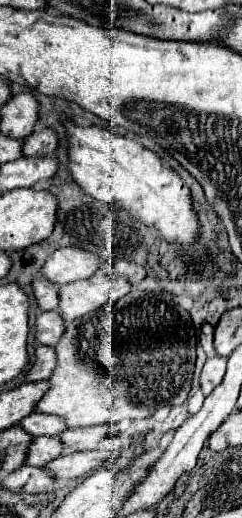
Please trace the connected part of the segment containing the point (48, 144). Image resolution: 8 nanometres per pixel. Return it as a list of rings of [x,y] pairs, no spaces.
[[[43,128],[25,138],[23,156],[49,156],[55,152],[57,146],[59,146],[59,138],[57,138],[55,130]]]

